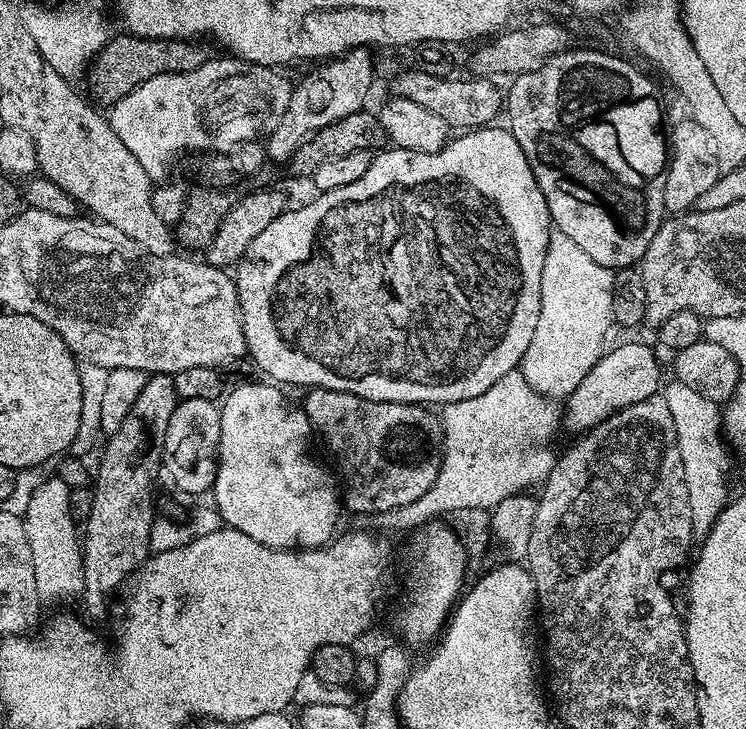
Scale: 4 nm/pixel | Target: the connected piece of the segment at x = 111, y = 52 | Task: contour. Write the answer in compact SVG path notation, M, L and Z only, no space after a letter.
M123 34L113 35L104 49L93 58L86 73L88 88L92 91L91 99L97 105L111 106L117 104L130 90L150 82L158 74L182 74L198 70L206 61L213 59L214 52L207 48L203 39L194 40L147 40L141 36Z

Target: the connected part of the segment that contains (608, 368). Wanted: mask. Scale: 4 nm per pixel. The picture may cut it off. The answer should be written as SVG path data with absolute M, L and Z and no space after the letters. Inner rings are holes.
M632 340L609 352L607 349L590 370L590 374L586 374L586 378L582 378L582 382L578 382L575 390L567 396L566 411L562 416L563 427L576 432L575 434L583 434L626 406L646 402L646 398L657 395L661 388L660 360L650 345Z

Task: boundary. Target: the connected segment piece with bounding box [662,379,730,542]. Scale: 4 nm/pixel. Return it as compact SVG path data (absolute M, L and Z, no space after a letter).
M673 379L671 383L663 385L662 395L666 406L670 406L670 414L674 418L674 430L678 438L678 450L682 454L682 470L686 474L686 490L690 494L692 535L697 541L702 542L708 537L718 514L730 500L730 495L728 496L728 456L730 460L730 449L722 431L721 405L710 402L710 398L702 398L702 394L690 390L690 386L686 386L678 379Z

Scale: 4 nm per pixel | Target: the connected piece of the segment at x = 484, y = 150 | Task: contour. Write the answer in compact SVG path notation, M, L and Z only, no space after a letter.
M489 126L465 131L463 134L457 135L460 136L457 140L456 137L449 139L444 148L437 152L415 152L414 150L406 150L395 146L389 147L387 150L377 151L373 155L370 170L366 170L366 174L362 174L362 178L358 178L358 182L350 182L350 186L338 186L338 190L321 192L315 197L317 200L313 204L304 204L301 208L289 207L278 218L274 218L274 222L270 222L270 226L266 226L266 230L262 230L262 234L258 234L258 238L254 238L254 242L250 242L248 252L240 259L239 264L235 265L234 279L238 302L240 303L240 321L242 322L242 330L248 347L247 355L263 375L264 372L268 375L265 377L269 381L279 382L281 385L301 384L304 390L329 388L335 392L349 392L367 400L443 406L466 398L478 398L478 394L486 394L486 390L490 390L490 386L494 386L494 382L498 382L498 378L502 378L502 374L510 374L519 369L520 361L524 359L526 354L526 346L530 346L530 338L534 338L534 330L538 327L542 266L546 262L548 238L553 231L554 225L552 215L549 214L546 206L546 198L530 170L530 162L526 162L526 154L522 154L522 146L518 146L518 142L512 137L512 133L508 131L507 127L496 127Z

